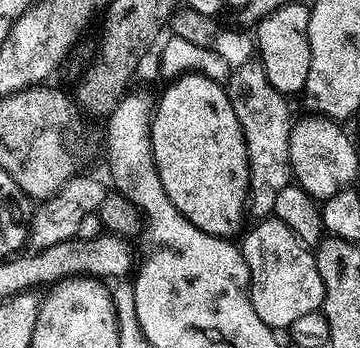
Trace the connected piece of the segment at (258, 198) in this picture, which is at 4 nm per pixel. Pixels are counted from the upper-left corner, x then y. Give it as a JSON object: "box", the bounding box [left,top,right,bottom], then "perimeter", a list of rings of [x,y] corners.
{"box":[227,61,291,221],"perimeter":[[[250,61],[244,66],[238,68],[227,81],[227,90],[231,109],[235,109],[235,117],[241,126],[241,132],[245,138],[245,148],[249,158],[249,197],[247,200],[247,211],[254,220],[260,221],[273,215],[273,206],[275,197],[291,183],[291,168],[289,165],[289,128],[291,118],[289,119],[290,100],[279,93],[267,81],[267,73],[261,68],[260,62]]]}

